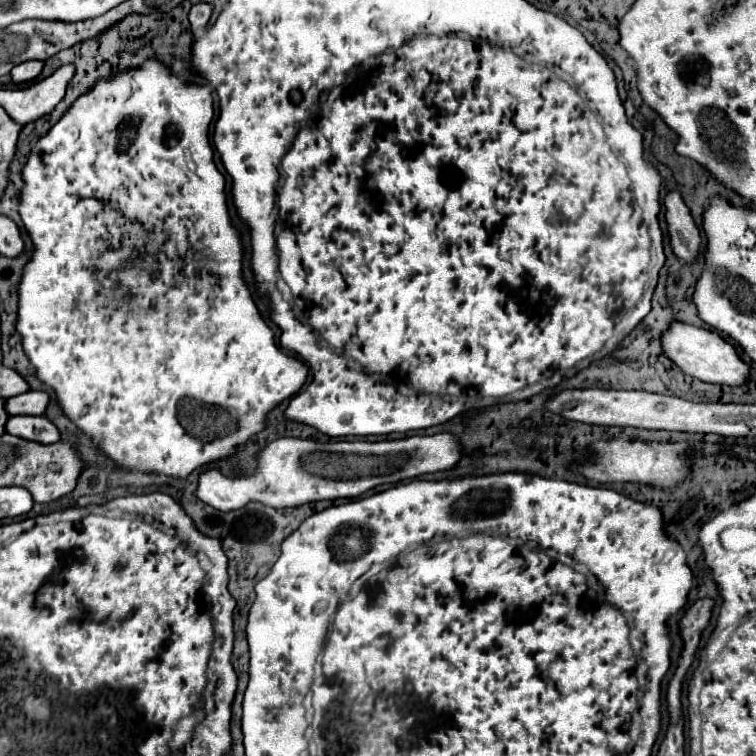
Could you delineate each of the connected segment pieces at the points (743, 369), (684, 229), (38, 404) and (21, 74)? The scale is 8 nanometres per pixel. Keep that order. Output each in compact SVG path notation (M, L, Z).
M675 322L669 324L665 336L661 336L661 346L665 348L669 360L673 360L685 374L693 378L699 378L703 382L713 382L713 384L727 384L727 386L739 386L747 382L749 376L747 364L737 356L735 348L729 342L725 342L717 332Z
M677 190L667 192L663 196L663 206L671 248L675 256L679 256L685 262L691 262L701 248L701 236L687 206L681 200L681 194Z
M29 390L25 394L19 396L11 396L5 400L5 410L13 416L13 414L45 414L45 408L49 404L49 396L45 392L35 392Z
M33 60L33 62L23 62L23 64L19 64L19 66L13 68L11 80L13 80L15 84L23 84L23 82L35 80L35 78L41 74L41 70L43 70L43 62L37 62L37 60Z

